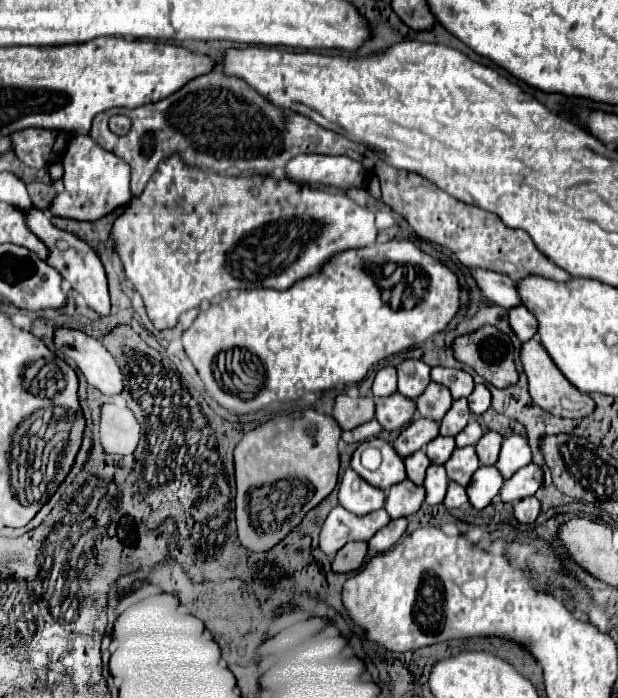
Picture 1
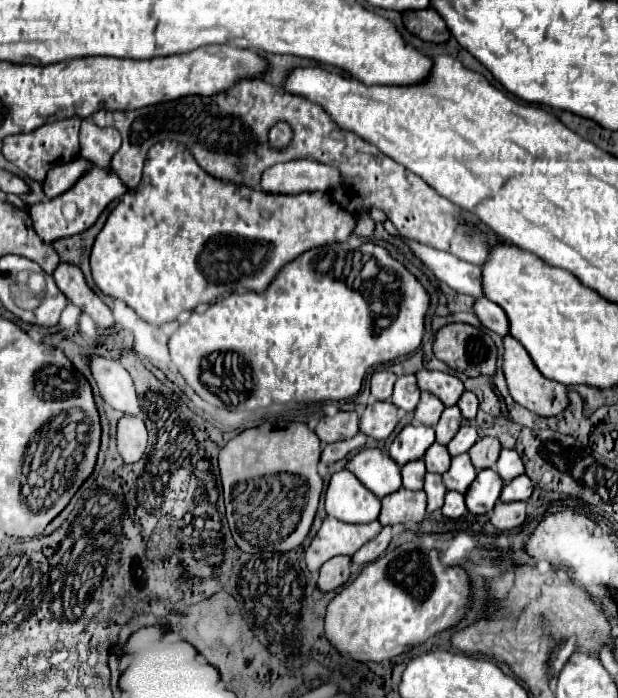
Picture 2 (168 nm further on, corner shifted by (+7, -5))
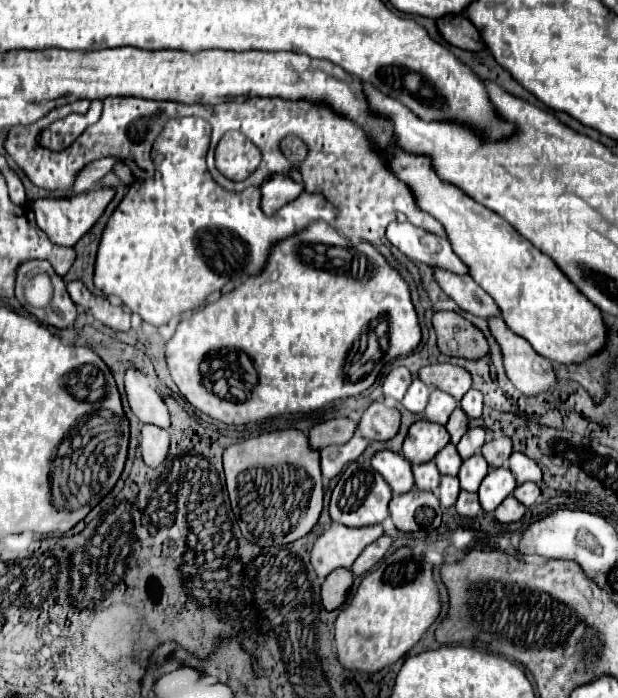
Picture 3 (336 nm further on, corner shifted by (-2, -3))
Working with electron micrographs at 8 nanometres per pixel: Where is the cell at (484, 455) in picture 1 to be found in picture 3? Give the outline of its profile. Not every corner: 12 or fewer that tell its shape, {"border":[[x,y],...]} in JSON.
{"border":[[507,436],[493,438],[481,448],[491,468],[509,460],[513,446]]}

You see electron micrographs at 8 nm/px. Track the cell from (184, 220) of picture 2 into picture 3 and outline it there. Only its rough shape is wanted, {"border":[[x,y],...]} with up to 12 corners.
{"border":[[169,122],[155,176],[103,230],[95,286],[153,326],[261,274],[337,220],[303,192],[273,216],[205,164],[207,122]]}

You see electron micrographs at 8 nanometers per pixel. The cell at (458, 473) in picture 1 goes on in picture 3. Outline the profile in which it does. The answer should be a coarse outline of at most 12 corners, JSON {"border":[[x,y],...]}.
{"border":[[481,454],[463,460],[461,490],[477,492],[489,466]]}

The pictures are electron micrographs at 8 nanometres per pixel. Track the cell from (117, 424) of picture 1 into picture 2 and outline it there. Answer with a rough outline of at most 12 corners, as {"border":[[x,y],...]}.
{"border":[[142,418],[118,422],[118,452],[126,464],[146,452],[148,430]]}

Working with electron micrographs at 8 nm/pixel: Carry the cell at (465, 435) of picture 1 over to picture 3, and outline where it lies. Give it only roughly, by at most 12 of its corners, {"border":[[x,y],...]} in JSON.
{"border":[[469,428],[457,444],[459,456],[477,454],[485,444],[483,428]]}

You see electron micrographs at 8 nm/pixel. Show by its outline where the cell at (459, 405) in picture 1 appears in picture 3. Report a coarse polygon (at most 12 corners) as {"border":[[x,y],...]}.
{"border":[[455,408],[447,432],[451,442],[459,444],[467,432],[467,416],[461,408]]}

